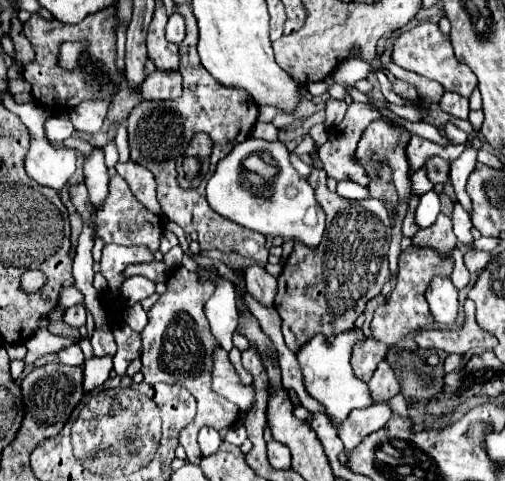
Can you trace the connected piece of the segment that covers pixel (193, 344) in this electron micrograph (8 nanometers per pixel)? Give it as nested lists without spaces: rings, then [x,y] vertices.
[[[179,266],[169,274],[167,280],[169,288],[159,298],[159,302],[149,310],[149,322],[141,332],[143,338],[143,368],[147,384],[167,382],[167,384],[181,384],[197,398],[197,416],[191,424],[181,430],[179,444],[187,452],[187,460],[191,464],[201,462],[201,450],[197,448],[197,434],[203,426],[213,426],[217,430],[231,428],[237,422],[239,408],[221,398],[211,390],[211,370],[213,370],[213,352],[219,346],[215,336],[209,330],[209,322],[205,316],[205,302],[213,294],[211,282],[199,282],[197,274]]]

